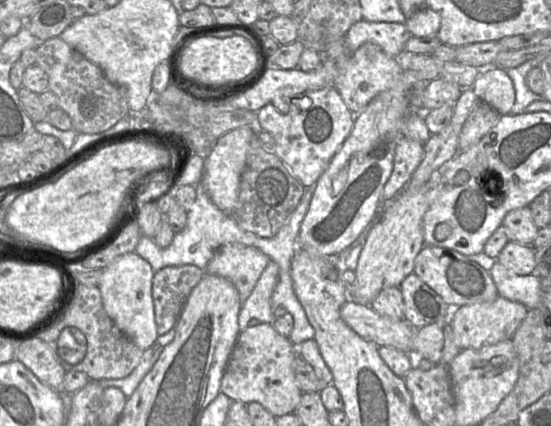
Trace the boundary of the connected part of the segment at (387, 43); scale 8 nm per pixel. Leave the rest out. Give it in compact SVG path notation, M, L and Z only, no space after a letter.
M360 20L345 34L345 43L350 50L358 49L366 42L378 45L387 55L397 57L404 51L410 33L405 24L397 22L370 22Z

